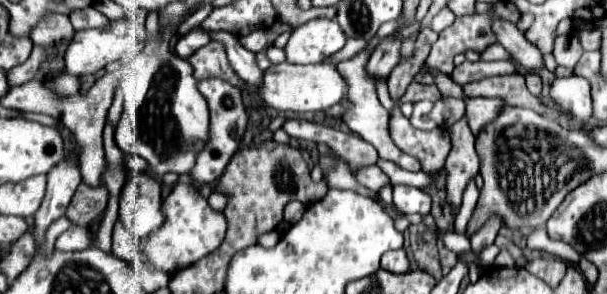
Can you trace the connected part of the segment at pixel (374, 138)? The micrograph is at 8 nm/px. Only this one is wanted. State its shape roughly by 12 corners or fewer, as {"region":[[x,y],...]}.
{"region":[[378,36],[340,62],[354,106],[344,114],[354,134],[380,158],[418,172],[420,162],[390,140],[388,112],[378,102],[366,62]]}

